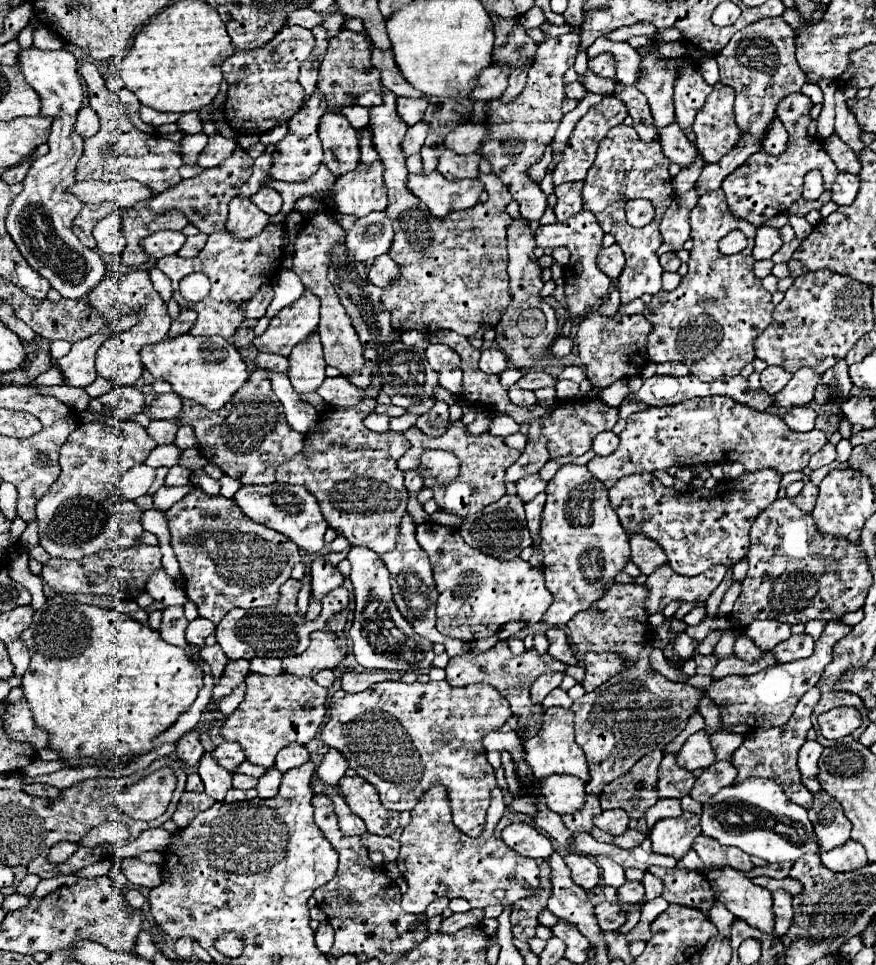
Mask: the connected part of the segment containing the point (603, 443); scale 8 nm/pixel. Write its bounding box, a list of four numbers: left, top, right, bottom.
[593,432,619,456]

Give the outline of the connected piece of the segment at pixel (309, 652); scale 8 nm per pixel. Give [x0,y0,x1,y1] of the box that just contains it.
[283,608,349,678]

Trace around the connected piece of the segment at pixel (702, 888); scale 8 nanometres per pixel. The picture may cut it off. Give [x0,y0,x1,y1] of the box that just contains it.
[649,867,715,918]

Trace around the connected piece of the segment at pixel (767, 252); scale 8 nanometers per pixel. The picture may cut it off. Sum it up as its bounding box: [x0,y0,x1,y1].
[753,226,783,260]

